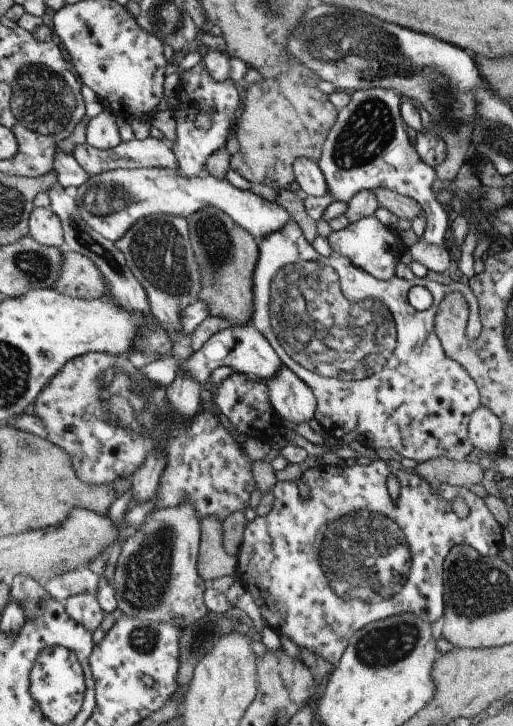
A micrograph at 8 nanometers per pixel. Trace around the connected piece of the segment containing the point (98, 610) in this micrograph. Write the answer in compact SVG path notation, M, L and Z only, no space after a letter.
M88 593L68 597L63 605L66 612L88 632L93 633L104 620L105 612L97 598Z

